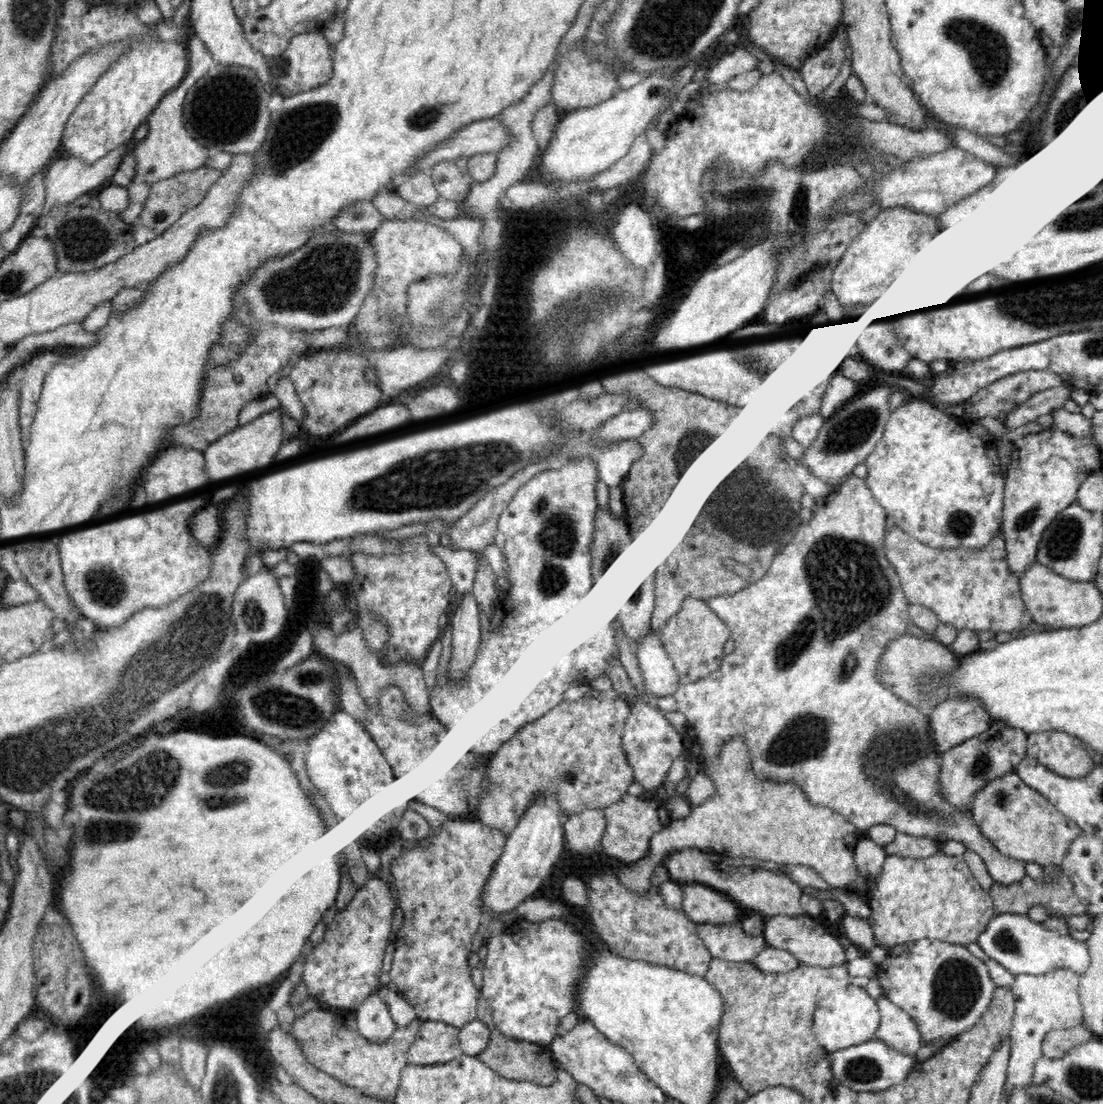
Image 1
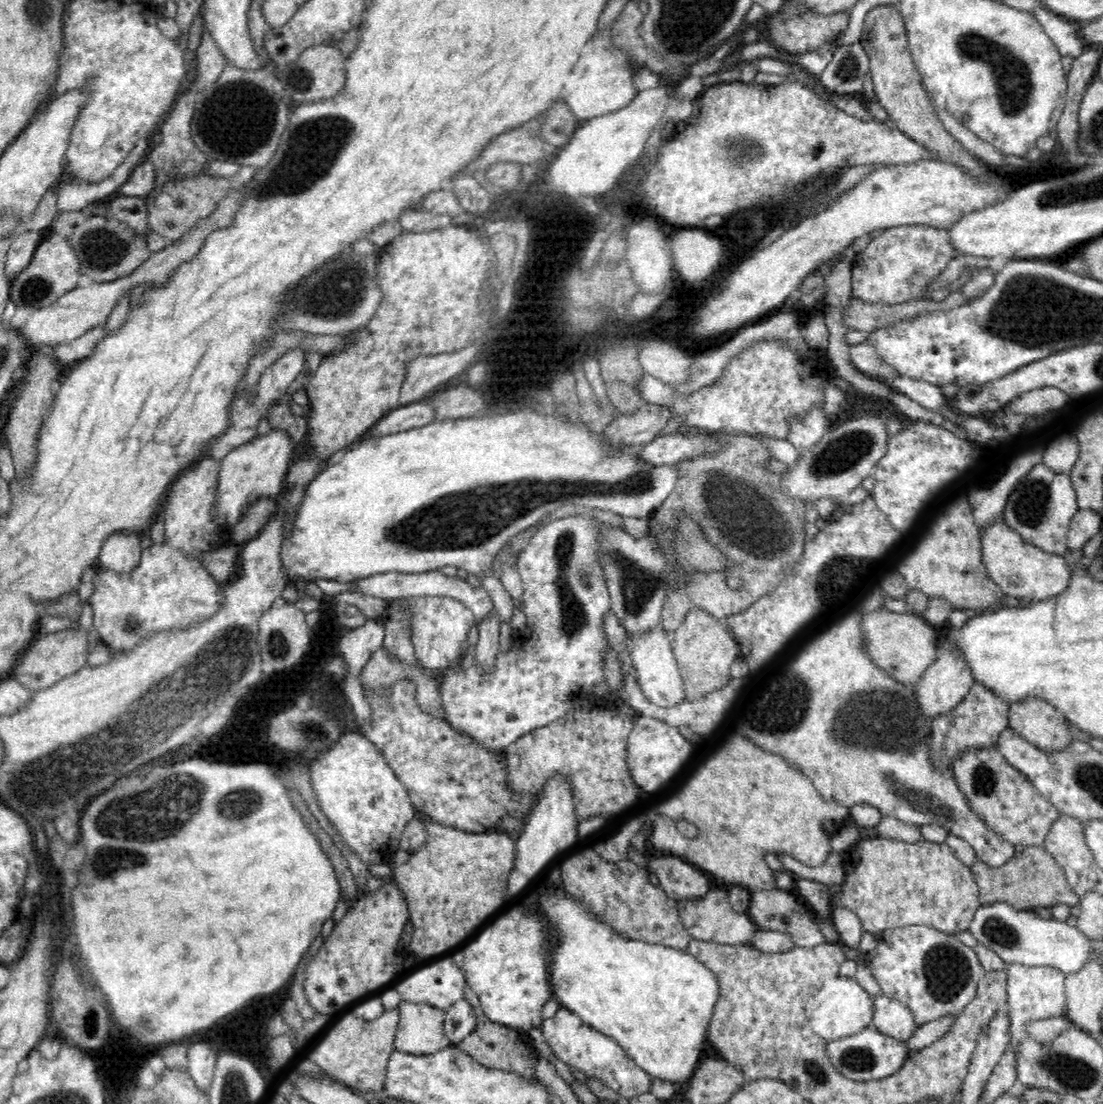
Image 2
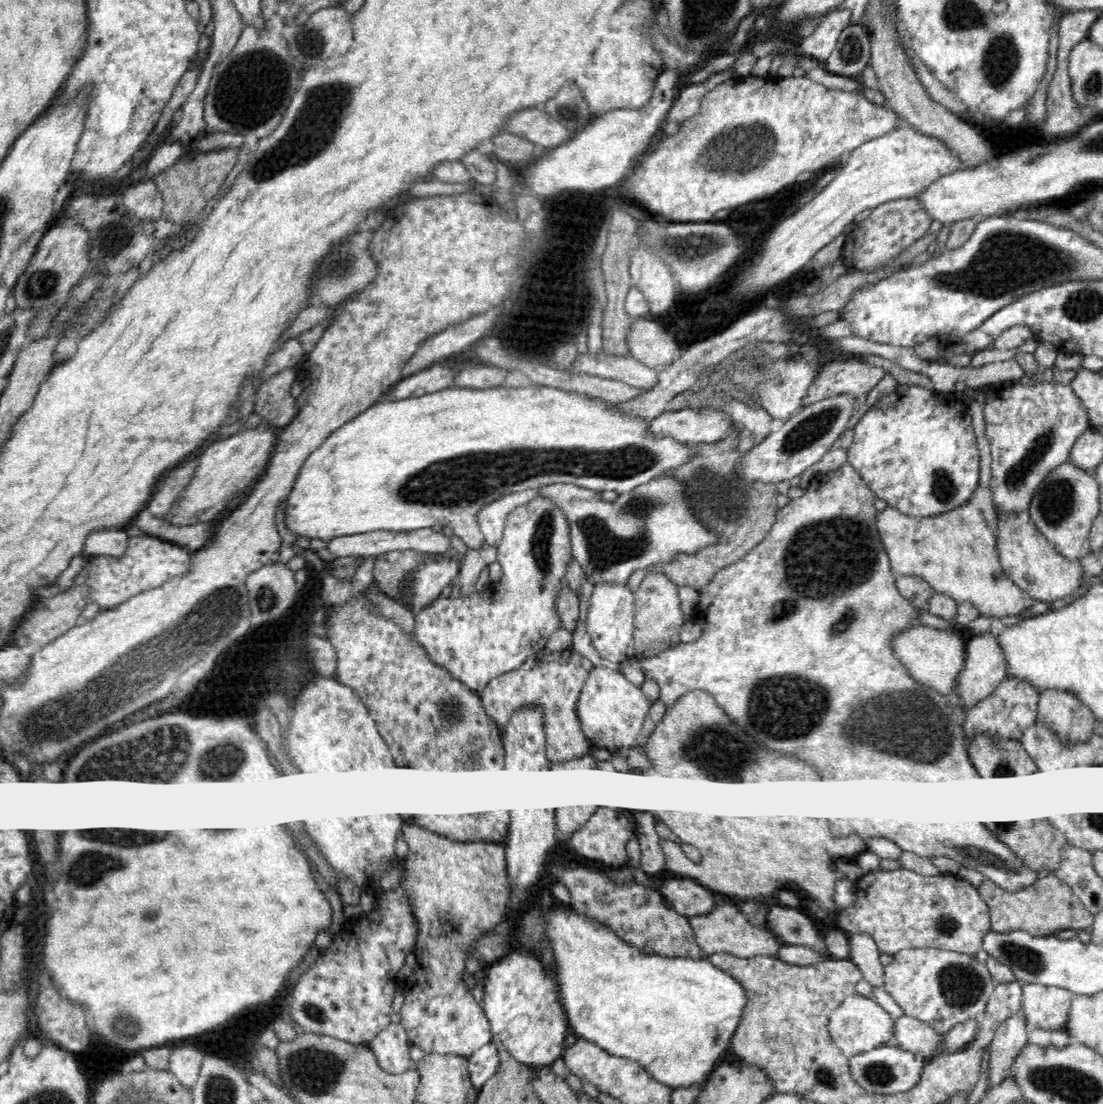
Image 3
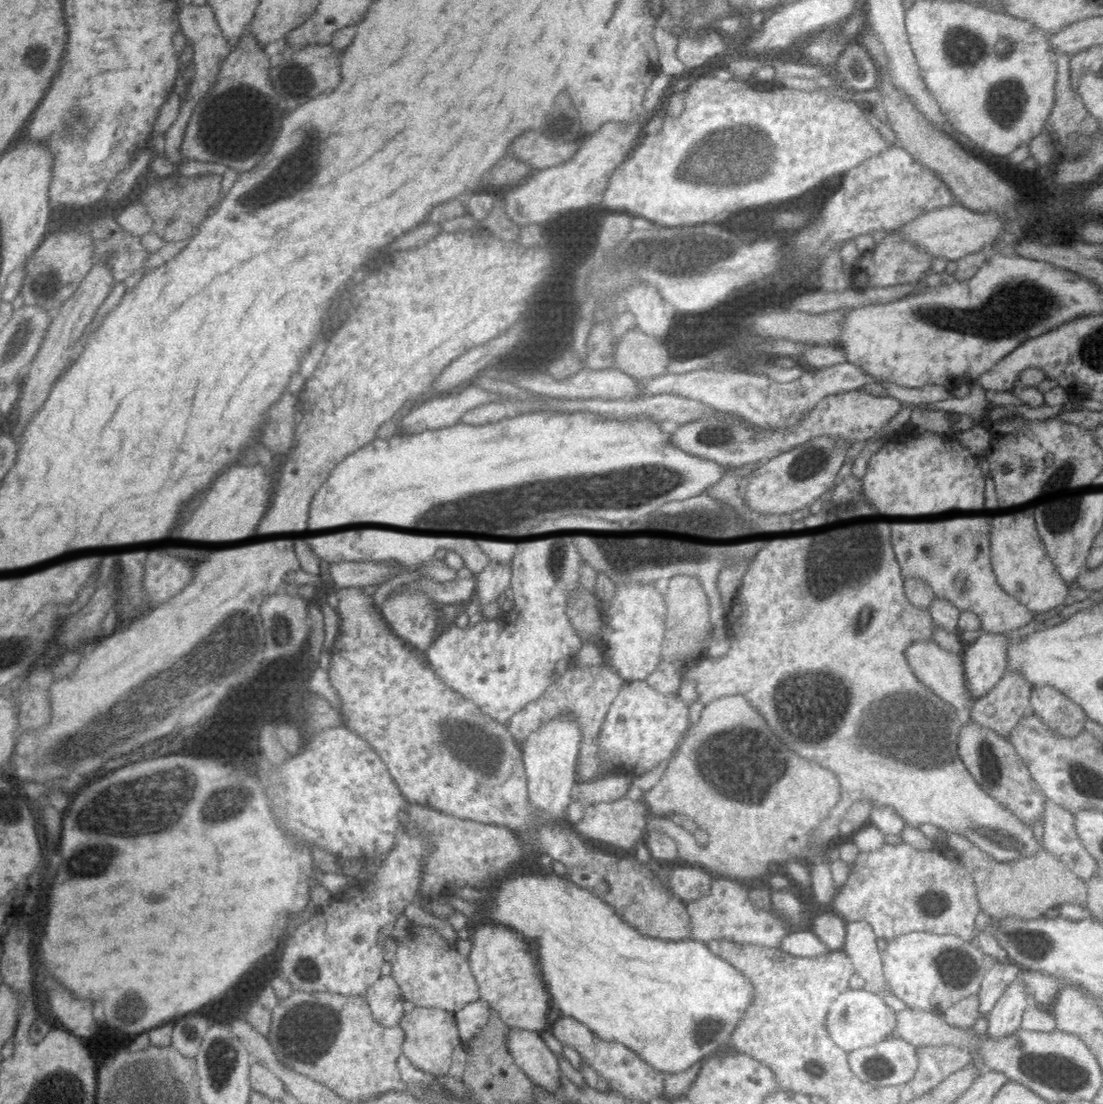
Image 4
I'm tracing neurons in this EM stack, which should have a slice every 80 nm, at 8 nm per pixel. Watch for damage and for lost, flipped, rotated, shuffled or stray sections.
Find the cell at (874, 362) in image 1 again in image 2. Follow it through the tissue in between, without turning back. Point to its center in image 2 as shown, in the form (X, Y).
(864, 358)

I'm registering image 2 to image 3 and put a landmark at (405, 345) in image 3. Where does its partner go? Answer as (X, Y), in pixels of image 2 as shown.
(402, 377)

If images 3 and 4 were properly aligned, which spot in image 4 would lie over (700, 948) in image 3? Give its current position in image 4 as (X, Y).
(695, 938)

